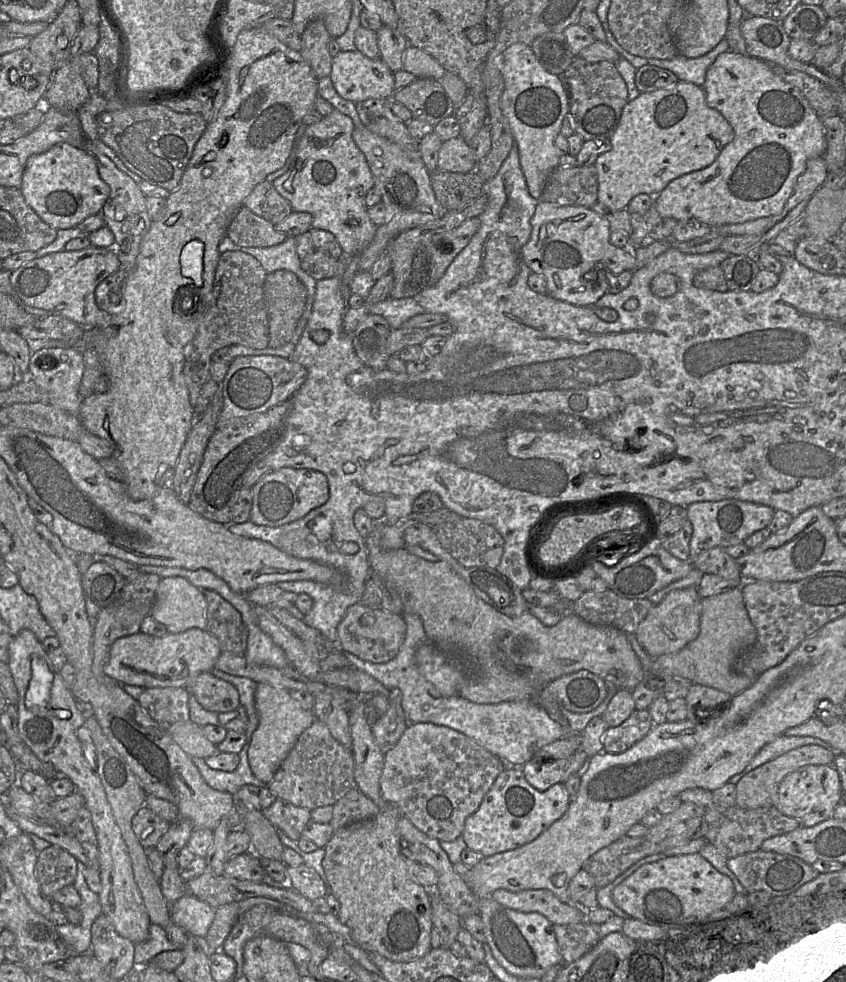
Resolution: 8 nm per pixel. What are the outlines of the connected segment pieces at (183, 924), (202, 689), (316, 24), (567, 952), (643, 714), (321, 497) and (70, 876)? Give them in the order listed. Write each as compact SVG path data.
M185 894L170 905L171 921L188 935L205 938L215 910L191 894Z
M212 672L200 673L188 683L186 689L207 711L231 712L240 706L236 687L215 677Z
M320 19L312 20L301 35L301 55L318 78L329 77L333 57L328 51L332 36Z
M578 923L553 927L563 965L580 959L601 939L597 933L599 925Z
M635 709L622 724L607 728L603 736L603 752L610 754L625 752L643 738L653 726L648 709Z
M281 468L270 471L252 487L251 522L278 527L303 518L311 510L325 504L329 499L327 477L311 469Z
M56 845L39 852L35 874L42 894L52 899L56 891L72 885L77 874L77 863L74 856Z

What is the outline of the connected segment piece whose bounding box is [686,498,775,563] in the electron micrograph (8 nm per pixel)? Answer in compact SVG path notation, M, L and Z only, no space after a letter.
M729 498L720 501L695 502L687 508L687 520L692 524L690 559L693 563L703 551L744 543L753 533L766 528L771 522L775 509L750 501Z

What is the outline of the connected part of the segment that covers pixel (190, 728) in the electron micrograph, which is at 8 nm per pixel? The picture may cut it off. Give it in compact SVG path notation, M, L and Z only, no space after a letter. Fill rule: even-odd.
M191 721L172 725L168 733L190 757L206 759L219 753L217 745L206 738L202 727Z

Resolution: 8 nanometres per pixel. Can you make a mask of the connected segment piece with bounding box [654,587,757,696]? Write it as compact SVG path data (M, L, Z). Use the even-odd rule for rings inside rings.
M735 587L727 592L702 599L701 621L699 635L689 644L675 653L654 658L657 667L667 674L680 676L692 684L702 684L729 693L731 696L747 689L753 682L753 676L738 674L734 670L734 661L738 654L751 646L757 637L757 631L752 624L745 607L741 587Z

